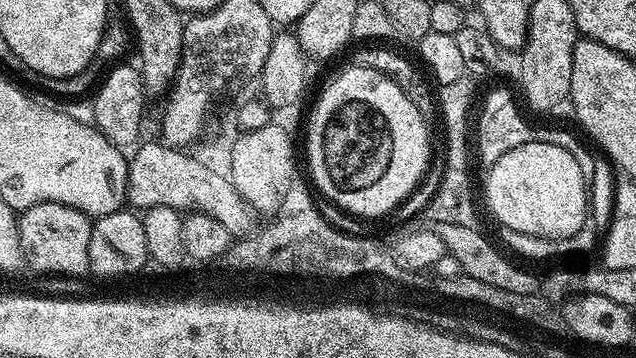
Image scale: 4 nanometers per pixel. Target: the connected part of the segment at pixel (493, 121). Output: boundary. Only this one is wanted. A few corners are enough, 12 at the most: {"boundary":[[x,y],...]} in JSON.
{"boundary":[[493,89],[476,125],[482,166],[523,143],[550,141],[571,151],[583,179],[594,178],[594,150],[565,129],[536,133],[505,89]]}

